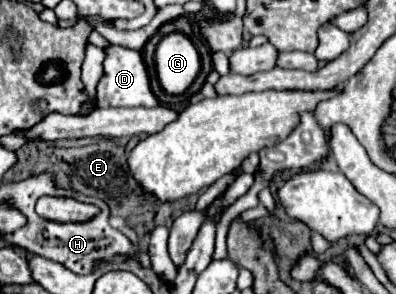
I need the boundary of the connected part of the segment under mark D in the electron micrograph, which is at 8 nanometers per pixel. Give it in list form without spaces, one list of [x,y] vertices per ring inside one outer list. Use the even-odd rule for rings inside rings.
[[[109,44],[103,48],[105,60],[103,60],[103,76],[97,84],[97,104],[101,108],[107,106],[143,106],[143,108],[153,108],[157,106],[157,98],[151,92],[149,86],[149,76],[143,64],[143,56],[139,50],[131,50],[125,46]]]

